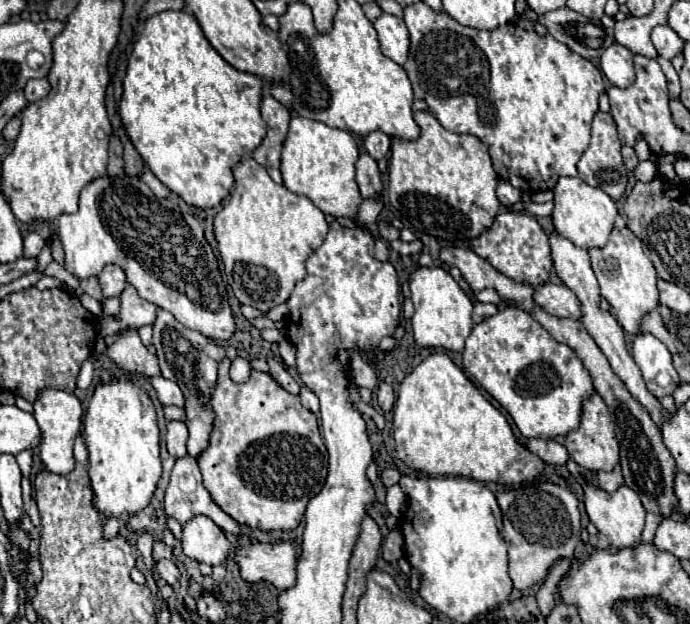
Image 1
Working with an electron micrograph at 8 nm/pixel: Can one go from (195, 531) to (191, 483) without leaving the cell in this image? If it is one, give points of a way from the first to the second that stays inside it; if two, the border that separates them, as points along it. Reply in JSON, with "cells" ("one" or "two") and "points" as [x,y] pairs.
{"cells":"two","points":[[183,525],[185,525],[185,523],[191,522],[191,519],[194,519],[199,515],[204,515],[205,517],[212,519],[226,534]]}

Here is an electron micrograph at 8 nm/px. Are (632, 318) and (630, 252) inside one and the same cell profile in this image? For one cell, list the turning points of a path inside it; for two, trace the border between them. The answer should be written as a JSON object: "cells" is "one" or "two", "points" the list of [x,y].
{"cells":"one","points":[[632,285]]}

